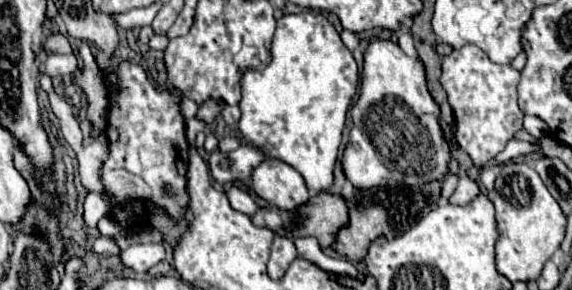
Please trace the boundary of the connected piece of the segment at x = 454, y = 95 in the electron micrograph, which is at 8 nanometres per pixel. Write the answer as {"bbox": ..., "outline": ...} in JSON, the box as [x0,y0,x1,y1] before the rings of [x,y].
{"bbox":[441,45,523,165],"outline":[[[477,45],[453,49],[443,57],[441,85],[449,95],[455,113],[455,139],[463,151],[473,157],[475,165],[483,165],[505,149],[505,143],[523,127],[523,113],[517,105],[519,71],[511,65],[497,65]]]}

